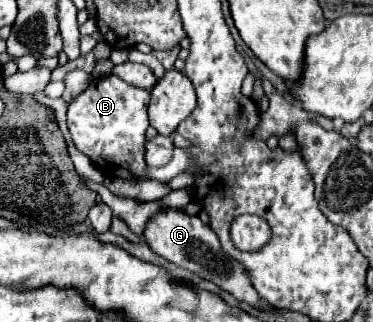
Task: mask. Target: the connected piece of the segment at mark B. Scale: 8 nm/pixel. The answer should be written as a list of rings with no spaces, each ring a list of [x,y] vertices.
[[[103,77],[77,95],[67,111],[67,127],[75,147],[85,153],[91,161],[101,165],[107,173],[115,171],[115,177],[129,181],[147,181],[145,173],[145,131],[149,127],[147,119],[149,91],[133,87],[119,77]]]

